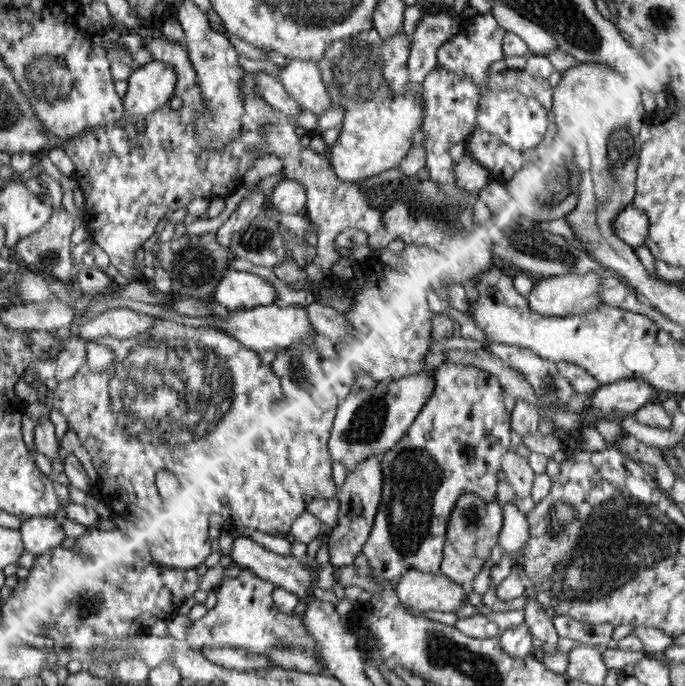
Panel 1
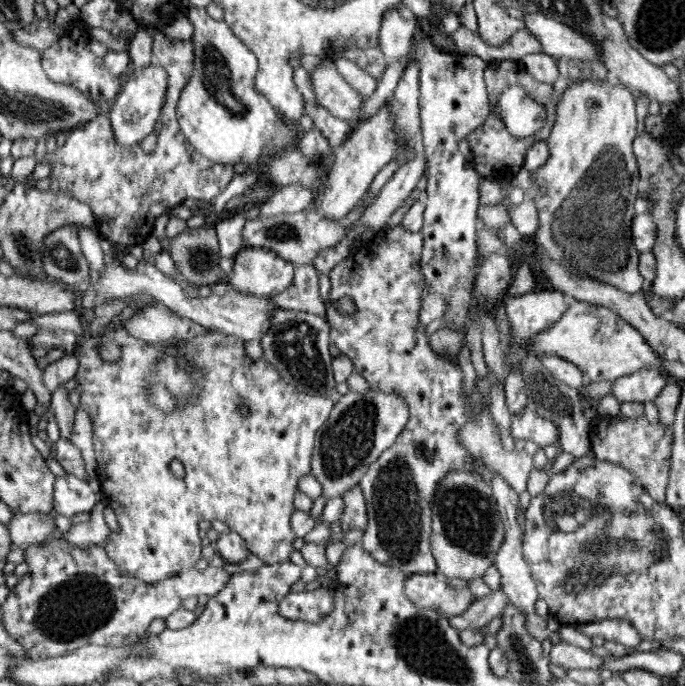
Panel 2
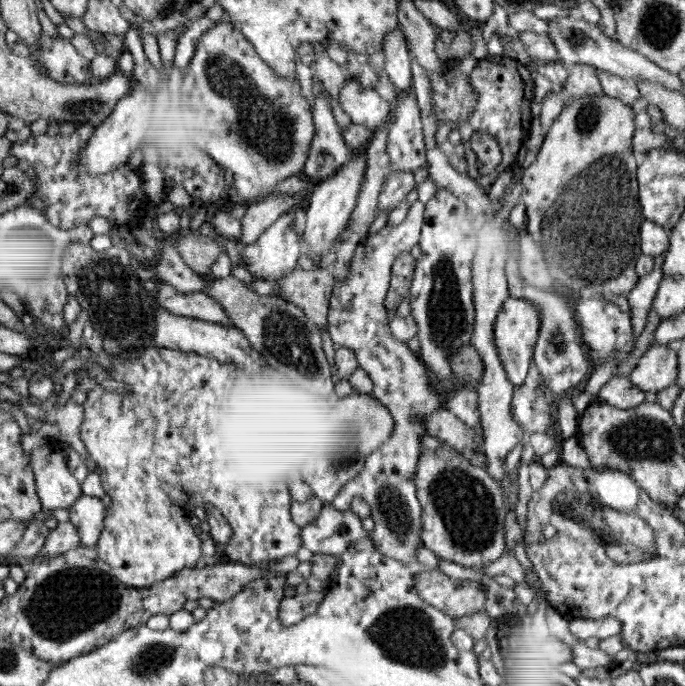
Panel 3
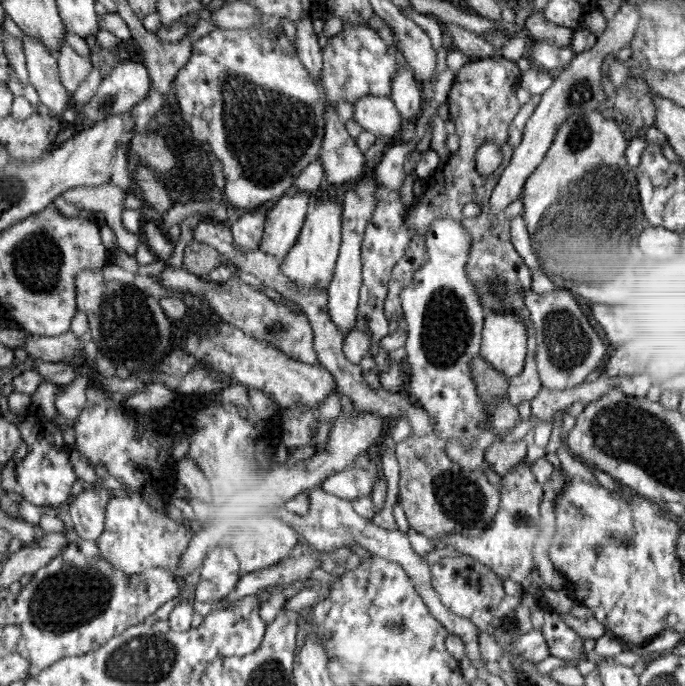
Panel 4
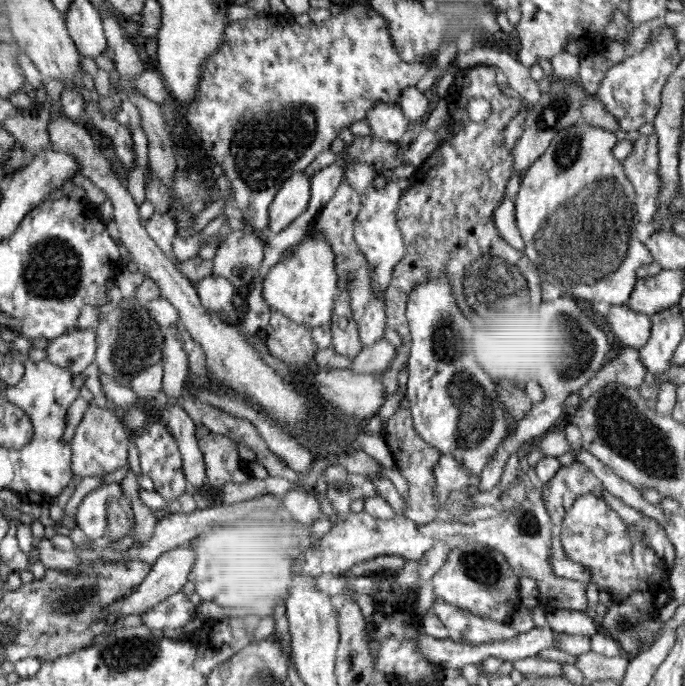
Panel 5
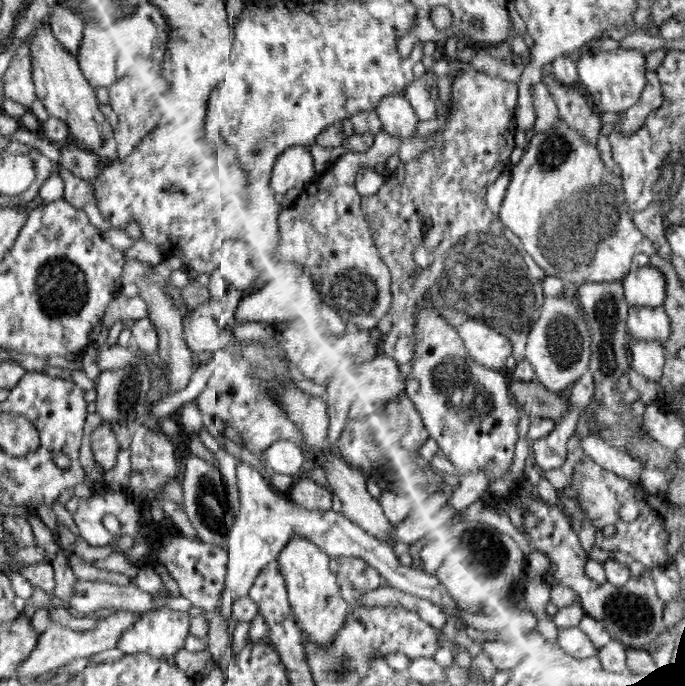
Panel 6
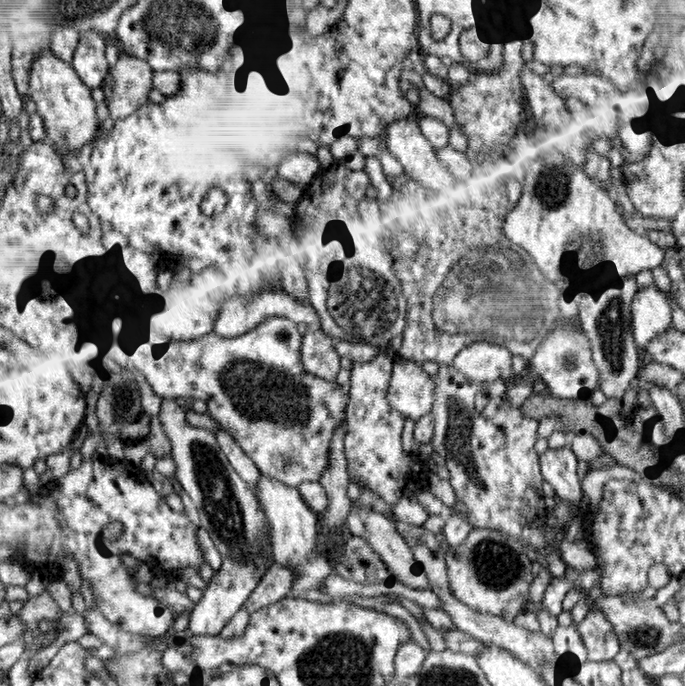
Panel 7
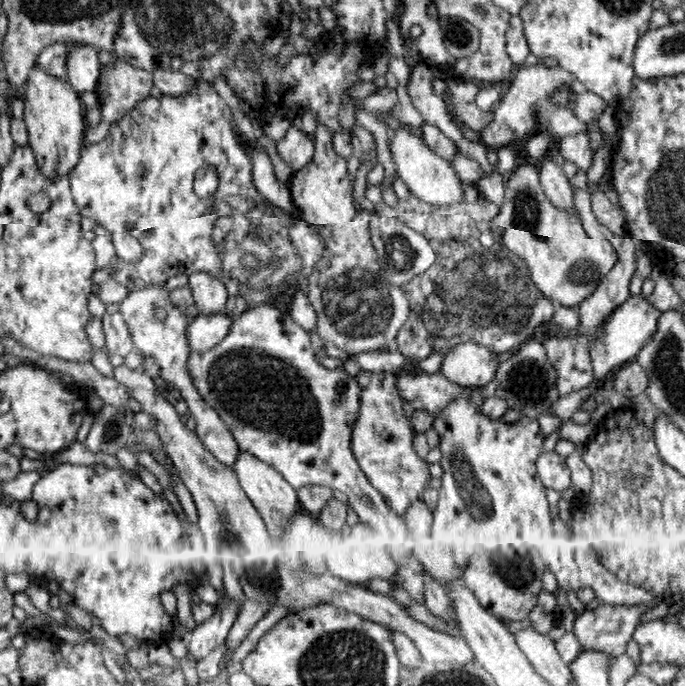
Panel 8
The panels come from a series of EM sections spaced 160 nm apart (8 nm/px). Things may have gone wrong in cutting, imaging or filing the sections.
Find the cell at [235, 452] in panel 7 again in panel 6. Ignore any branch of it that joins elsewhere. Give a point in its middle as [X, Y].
[267, 521]

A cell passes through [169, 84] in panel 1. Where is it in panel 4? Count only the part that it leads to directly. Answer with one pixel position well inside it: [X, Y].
[99, 156]

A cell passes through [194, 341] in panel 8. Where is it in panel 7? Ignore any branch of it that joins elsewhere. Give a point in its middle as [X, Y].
[237, 317]

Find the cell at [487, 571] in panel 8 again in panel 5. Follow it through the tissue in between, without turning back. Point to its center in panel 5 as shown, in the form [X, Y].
[476, 578]

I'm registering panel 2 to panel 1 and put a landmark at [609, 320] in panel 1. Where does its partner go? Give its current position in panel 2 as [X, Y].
[603, 326]

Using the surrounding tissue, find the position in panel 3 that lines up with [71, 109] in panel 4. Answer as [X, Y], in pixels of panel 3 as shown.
[71, 109]

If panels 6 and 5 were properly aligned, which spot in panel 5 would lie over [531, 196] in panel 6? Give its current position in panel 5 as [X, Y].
[534, 212]

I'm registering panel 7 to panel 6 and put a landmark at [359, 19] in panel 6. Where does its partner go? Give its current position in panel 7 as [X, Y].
[356, 38]

